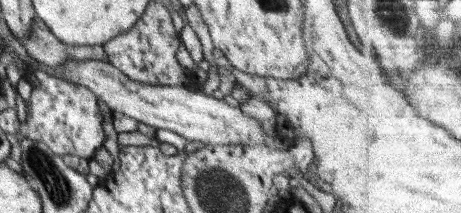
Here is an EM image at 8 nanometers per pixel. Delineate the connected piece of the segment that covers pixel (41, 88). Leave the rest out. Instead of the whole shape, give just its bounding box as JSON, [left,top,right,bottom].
[16,68,105,159]

